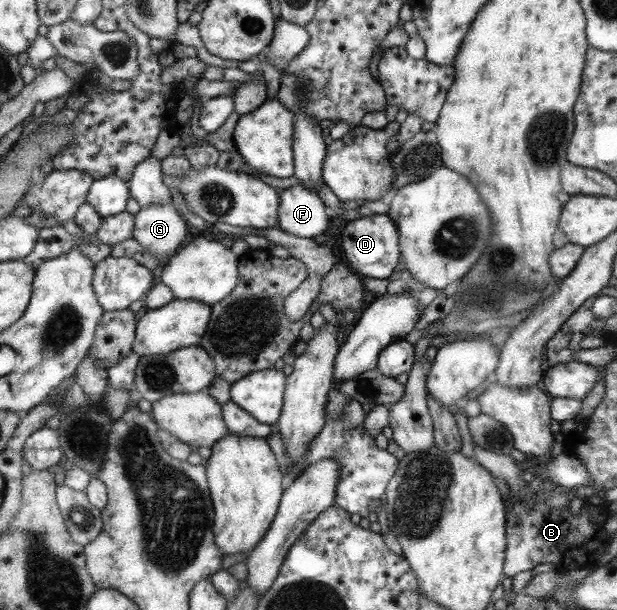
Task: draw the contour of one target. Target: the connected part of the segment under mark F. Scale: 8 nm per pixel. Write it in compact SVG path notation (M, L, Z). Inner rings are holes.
M301 185L281 191L277 226L300 238L326 234L333 220L322 199Z

